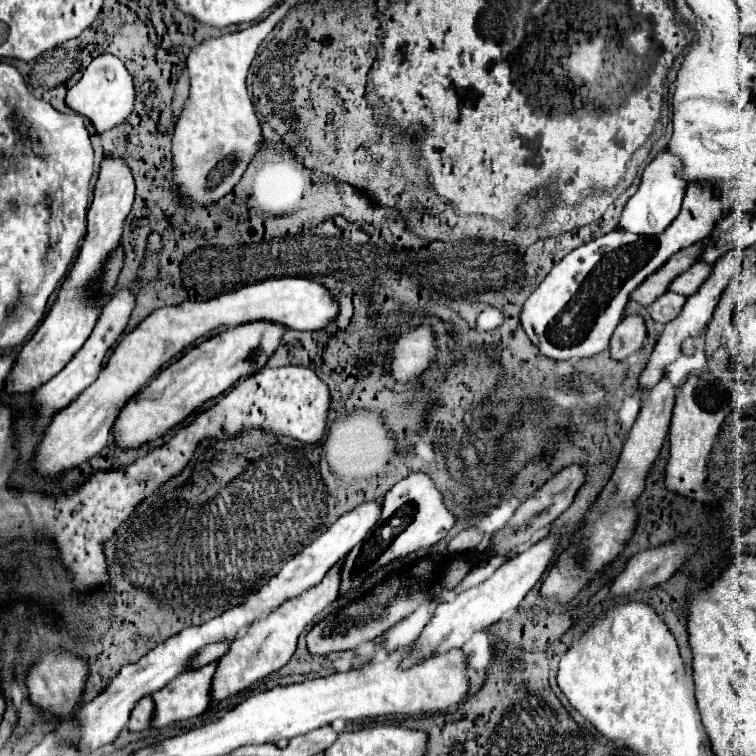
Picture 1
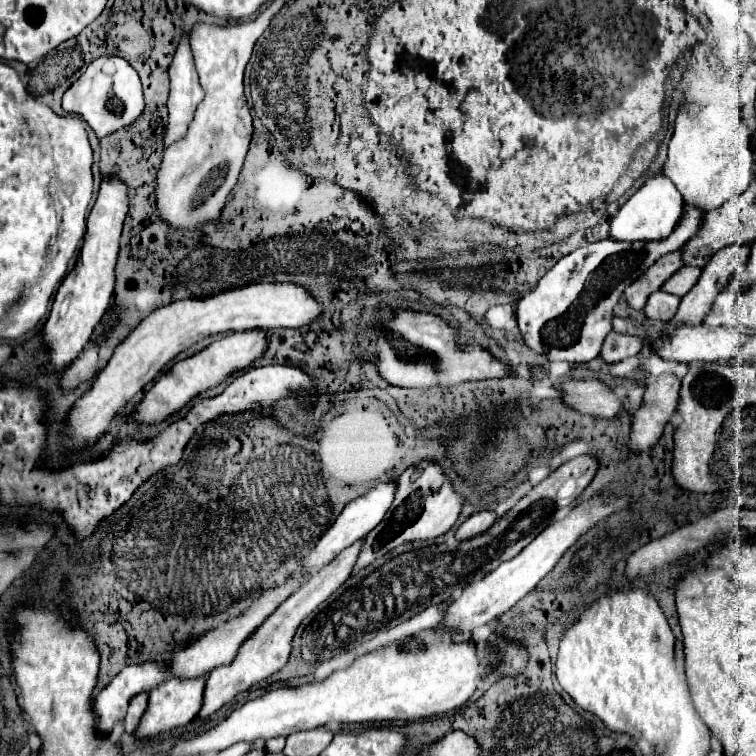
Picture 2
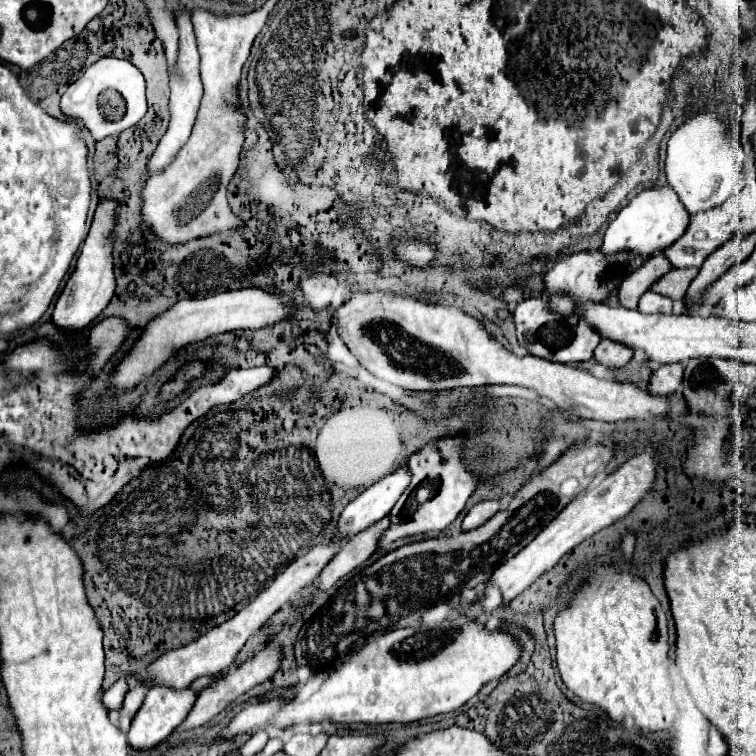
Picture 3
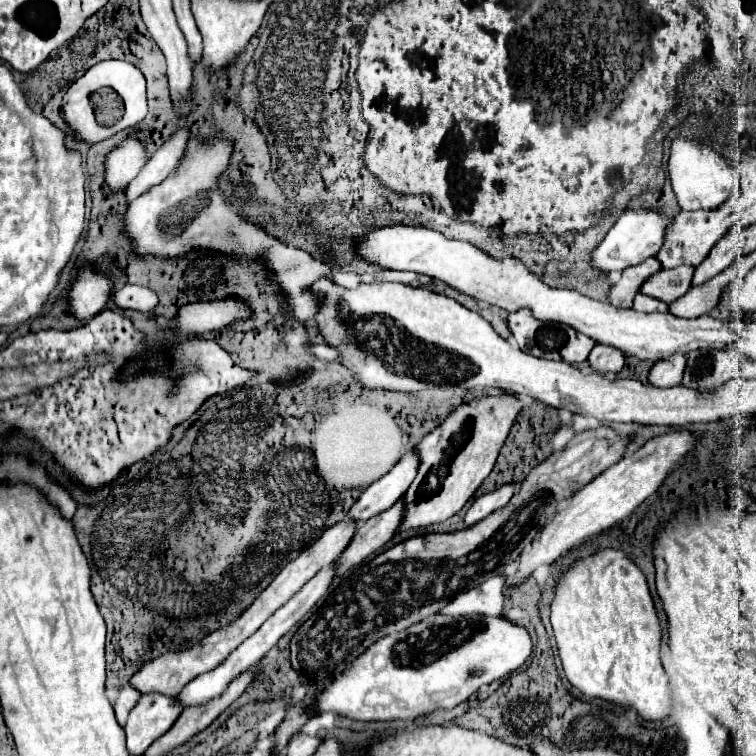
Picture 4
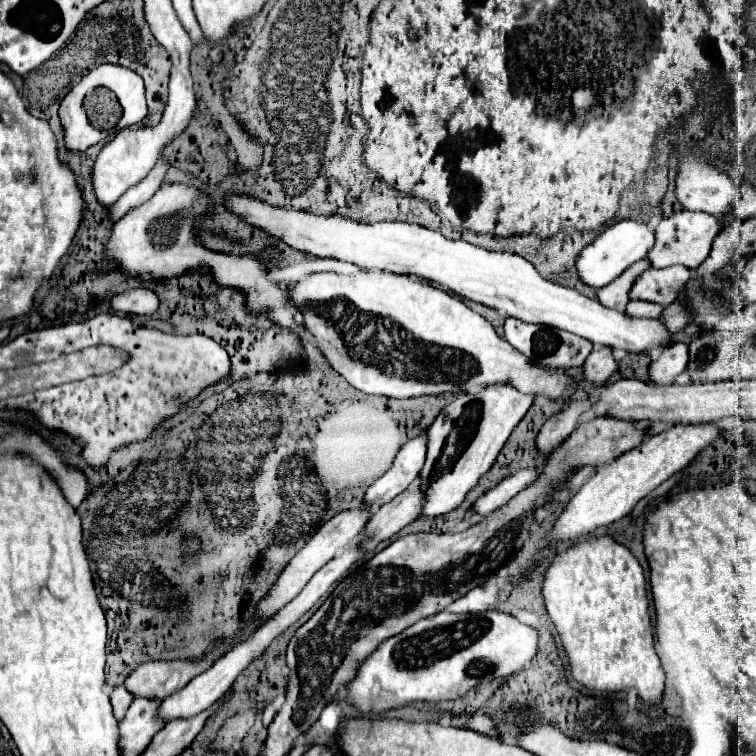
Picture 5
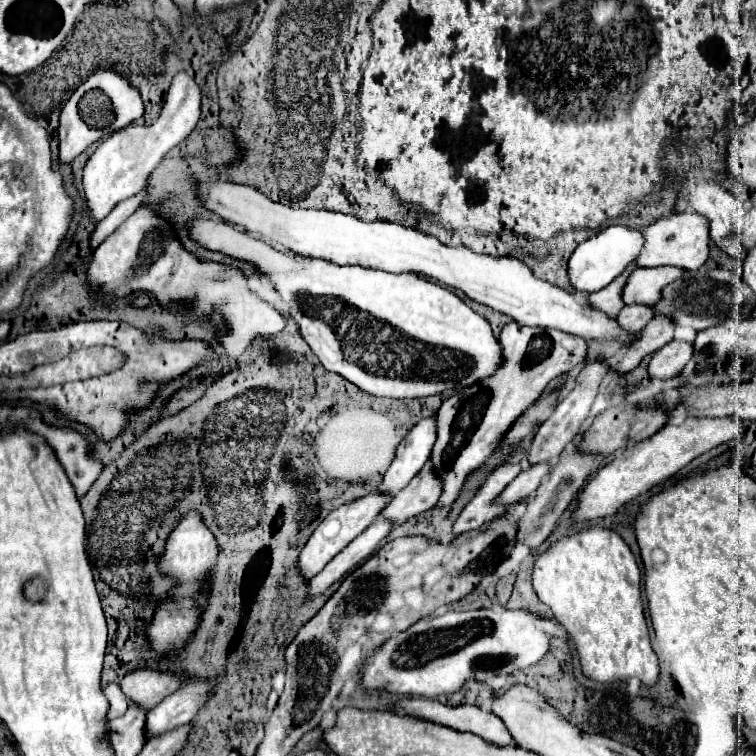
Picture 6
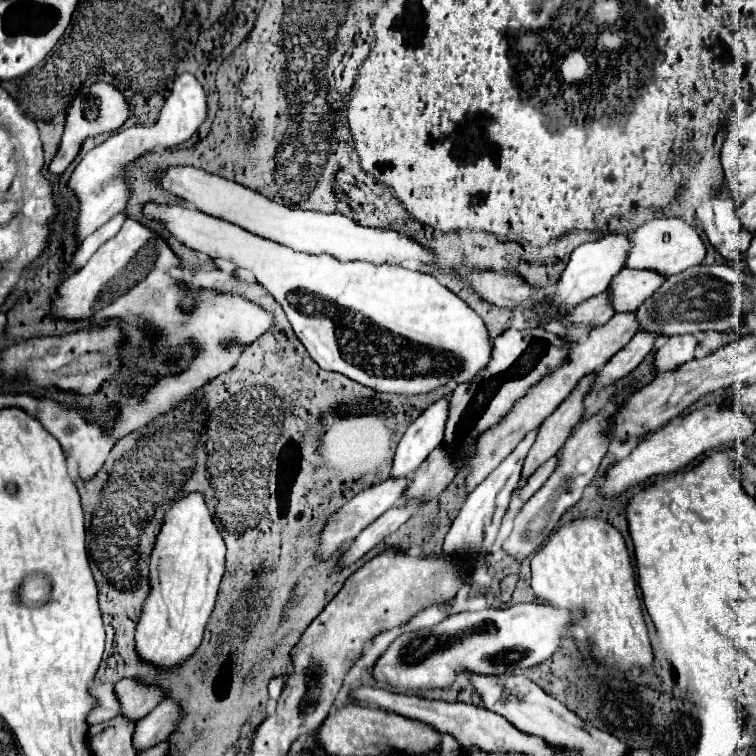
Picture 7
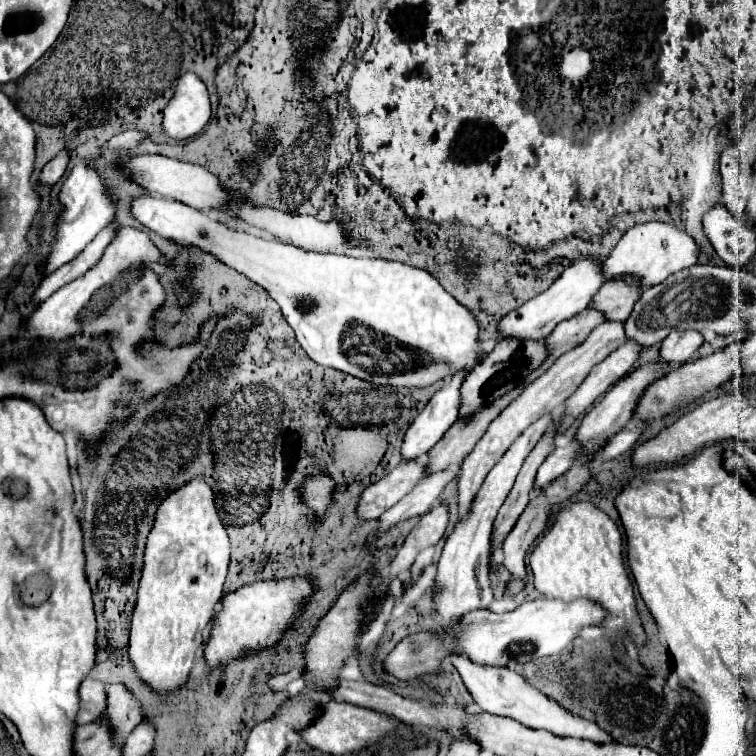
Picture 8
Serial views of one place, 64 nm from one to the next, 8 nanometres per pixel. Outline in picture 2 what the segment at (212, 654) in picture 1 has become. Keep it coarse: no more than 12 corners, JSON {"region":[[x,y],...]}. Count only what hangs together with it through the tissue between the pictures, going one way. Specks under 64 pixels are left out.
{"region":[[306,578],[266,590],[246,612],[172,652],[172,672],[196,678],[240,644]]}

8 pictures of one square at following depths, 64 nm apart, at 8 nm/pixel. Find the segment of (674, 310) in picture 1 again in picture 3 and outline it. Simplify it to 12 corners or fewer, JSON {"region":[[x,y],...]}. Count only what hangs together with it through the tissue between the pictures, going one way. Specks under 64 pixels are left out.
{"region":[[656,292],[640,298],[644,314],[672,314],[674,300]]}

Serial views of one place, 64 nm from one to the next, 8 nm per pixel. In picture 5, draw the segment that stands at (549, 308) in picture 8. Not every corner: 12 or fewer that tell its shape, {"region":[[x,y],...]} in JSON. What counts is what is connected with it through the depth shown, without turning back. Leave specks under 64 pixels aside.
{"region":[[634,218],[602,232],[576,260],[580,280],[602,288],[654,246]]}

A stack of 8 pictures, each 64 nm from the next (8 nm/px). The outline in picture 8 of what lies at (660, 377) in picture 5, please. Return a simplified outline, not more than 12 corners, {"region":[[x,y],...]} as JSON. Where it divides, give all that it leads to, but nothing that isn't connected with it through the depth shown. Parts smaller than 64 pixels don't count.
{"region":[[672,332],[660,346],[668,364],[688,362],[700,332]]}

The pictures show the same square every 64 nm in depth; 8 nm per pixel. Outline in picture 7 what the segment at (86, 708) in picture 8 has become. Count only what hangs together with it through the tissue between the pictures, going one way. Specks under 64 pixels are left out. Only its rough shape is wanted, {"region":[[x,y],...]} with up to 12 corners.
{"region":[[94,684],[92,694],[98,708],[90,724],[122,714],[114,684]]}

